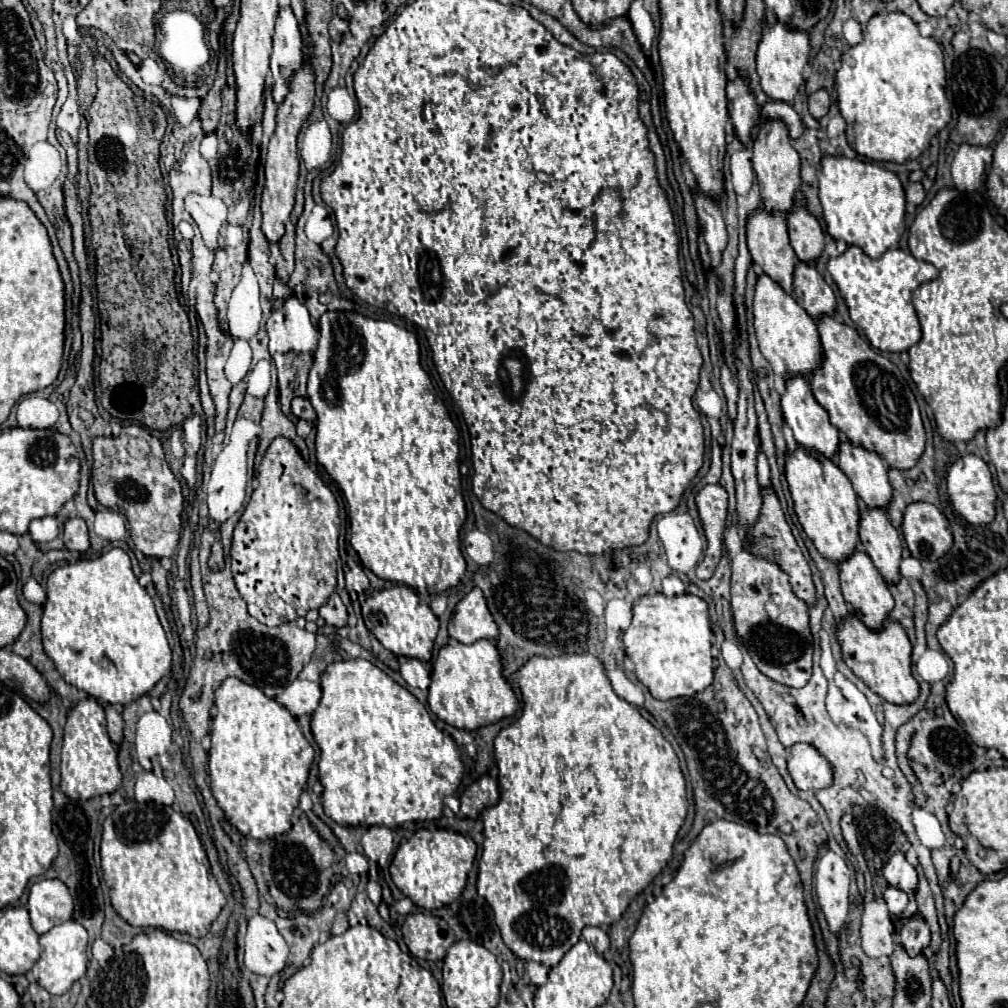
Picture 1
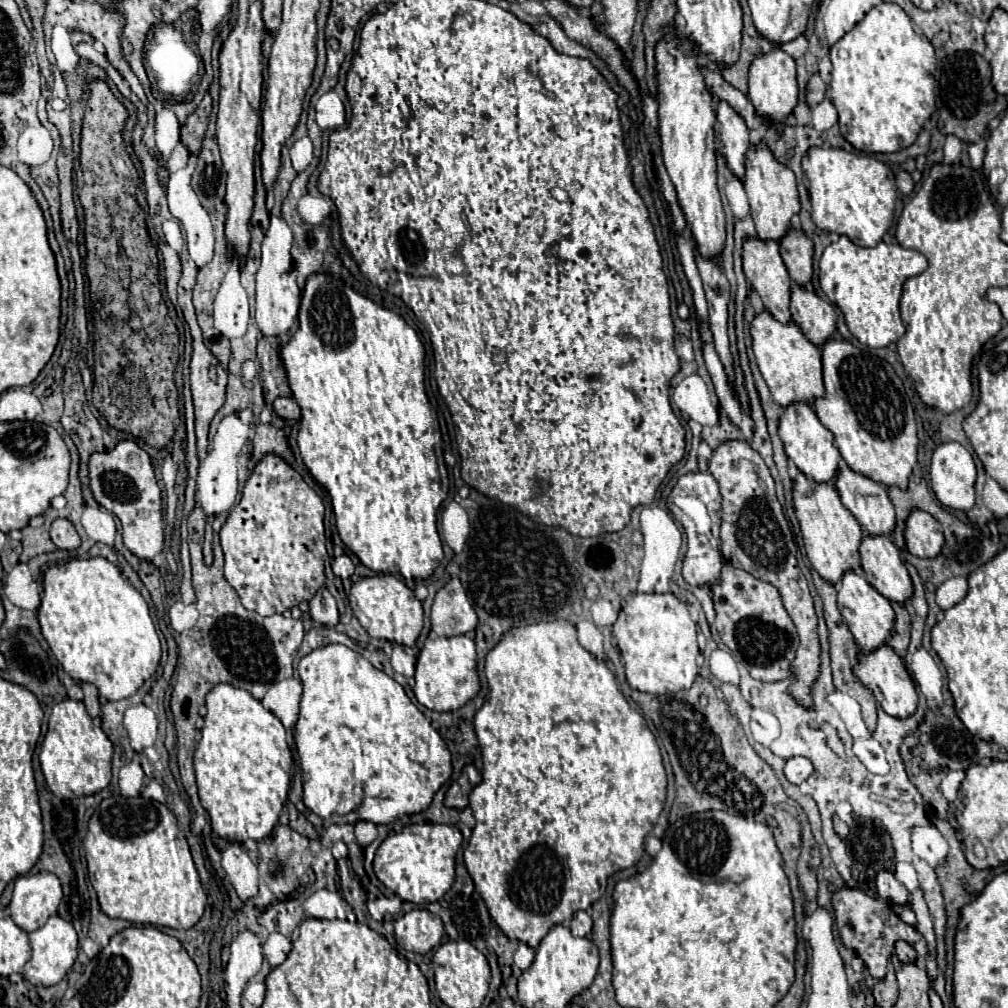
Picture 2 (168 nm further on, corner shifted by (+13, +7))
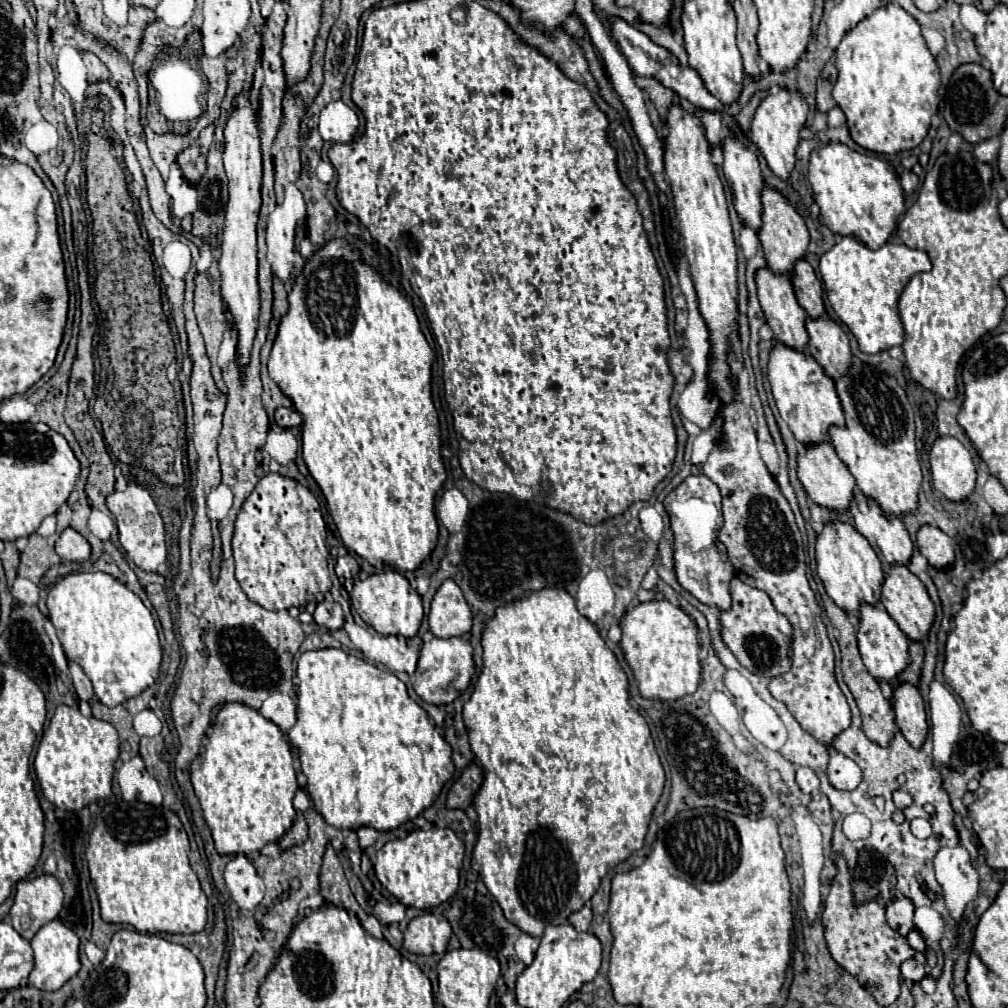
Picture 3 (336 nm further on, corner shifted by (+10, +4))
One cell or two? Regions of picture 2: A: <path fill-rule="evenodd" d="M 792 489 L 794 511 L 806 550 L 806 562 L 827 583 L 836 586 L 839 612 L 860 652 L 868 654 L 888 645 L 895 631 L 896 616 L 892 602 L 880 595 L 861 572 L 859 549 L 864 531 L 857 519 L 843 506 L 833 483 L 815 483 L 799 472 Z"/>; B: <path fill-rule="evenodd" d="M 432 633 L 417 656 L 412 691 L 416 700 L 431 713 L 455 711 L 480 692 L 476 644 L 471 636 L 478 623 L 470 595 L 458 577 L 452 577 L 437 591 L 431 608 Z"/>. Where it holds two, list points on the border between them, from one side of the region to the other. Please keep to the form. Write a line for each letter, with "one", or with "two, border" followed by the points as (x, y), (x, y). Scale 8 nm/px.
A: two, border (860, 571), (849, 570), (836, 585)
B: two, border (432, 634), (439, 636), (470, 635)

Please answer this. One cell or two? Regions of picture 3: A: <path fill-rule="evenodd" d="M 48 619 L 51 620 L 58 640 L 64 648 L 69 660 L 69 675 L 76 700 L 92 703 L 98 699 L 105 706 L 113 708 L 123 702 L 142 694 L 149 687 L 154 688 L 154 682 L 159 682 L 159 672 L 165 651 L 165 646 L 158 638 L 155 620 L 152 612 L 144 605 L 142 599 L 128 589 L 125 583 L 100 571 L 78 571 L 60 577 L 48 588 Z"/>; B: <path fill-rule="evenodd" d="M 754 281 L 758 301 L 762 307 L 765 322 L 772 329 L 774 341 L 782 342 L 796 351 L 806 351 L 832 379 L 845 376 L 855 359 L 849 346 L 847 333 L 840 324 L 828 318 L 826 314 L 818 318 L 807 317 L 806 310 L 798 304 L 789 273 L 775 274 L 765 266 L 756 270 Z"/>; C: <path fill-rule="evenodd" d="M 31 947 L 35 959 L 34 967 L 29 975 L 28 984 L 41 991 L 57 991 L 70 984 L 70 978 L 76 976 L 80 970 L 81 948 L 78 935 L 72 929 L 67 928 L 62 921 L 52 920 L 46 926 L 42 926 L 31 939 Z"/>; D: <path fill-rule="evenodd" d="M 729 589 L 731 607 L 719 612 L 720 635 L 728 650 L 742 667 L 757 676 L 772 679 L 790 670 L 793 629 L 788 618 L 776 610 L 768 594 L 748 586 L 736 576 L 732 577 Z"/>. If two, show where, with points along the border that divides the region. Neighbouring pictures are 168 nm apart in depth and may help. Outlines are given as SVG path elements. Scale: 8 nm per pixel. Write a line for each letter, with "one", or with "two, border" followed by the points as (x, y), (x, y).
A: two, border (69, 661), (74, 661), (89, 679), (95, 698)
B: two, border (807, 317), (804, 320), (804, 327), (808, 337), (804, 347), (805, 350)
C: one
D: one

